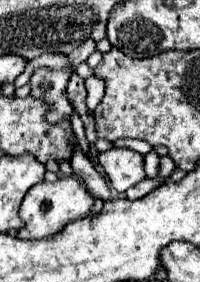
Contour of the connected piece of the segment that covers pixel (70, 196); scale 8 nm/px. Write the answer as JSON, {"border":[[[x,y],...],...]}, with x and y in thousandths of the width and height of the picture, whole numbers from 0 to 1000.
{"border":[[[310,624],[280,645],[200,645],[160,660],[100,730],[100,773],[120,780],[120,809],[90,816],[90,844],[110,851],[190,851],[240,844],[300,823],[340,787],[460,759],[470,702],[440,688],[420,652],[400,652],[370,624]]]}

